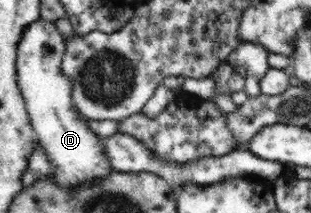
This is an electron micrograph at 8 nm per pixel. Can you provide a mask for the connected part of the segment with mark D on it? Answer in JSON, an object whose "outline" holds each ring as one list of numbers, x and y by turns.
{"outline":[[39,19,21,36,17,47,17,77,25,109,32,125,36,143,40,143,51,164,49,176,64,189,75,189,89,185,95,179,107,177,114,171,105,148,103,138,97,136,83,120,77,106,73,104,73,82,61,72,61,59,65,55,65,39,51,22]]}

